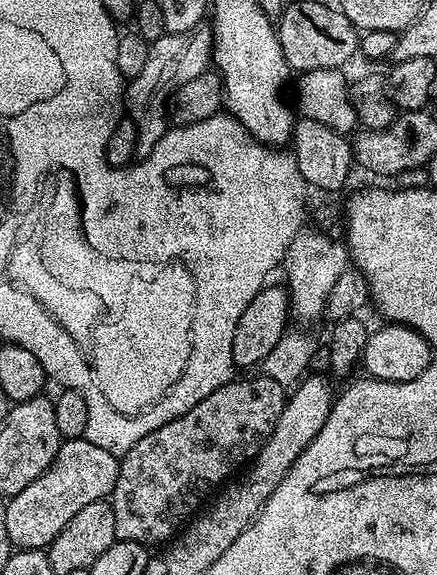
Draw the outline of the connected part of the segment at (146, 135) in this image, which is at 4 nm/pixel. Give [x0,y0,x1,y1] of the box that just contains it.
[126,23,212,159]

